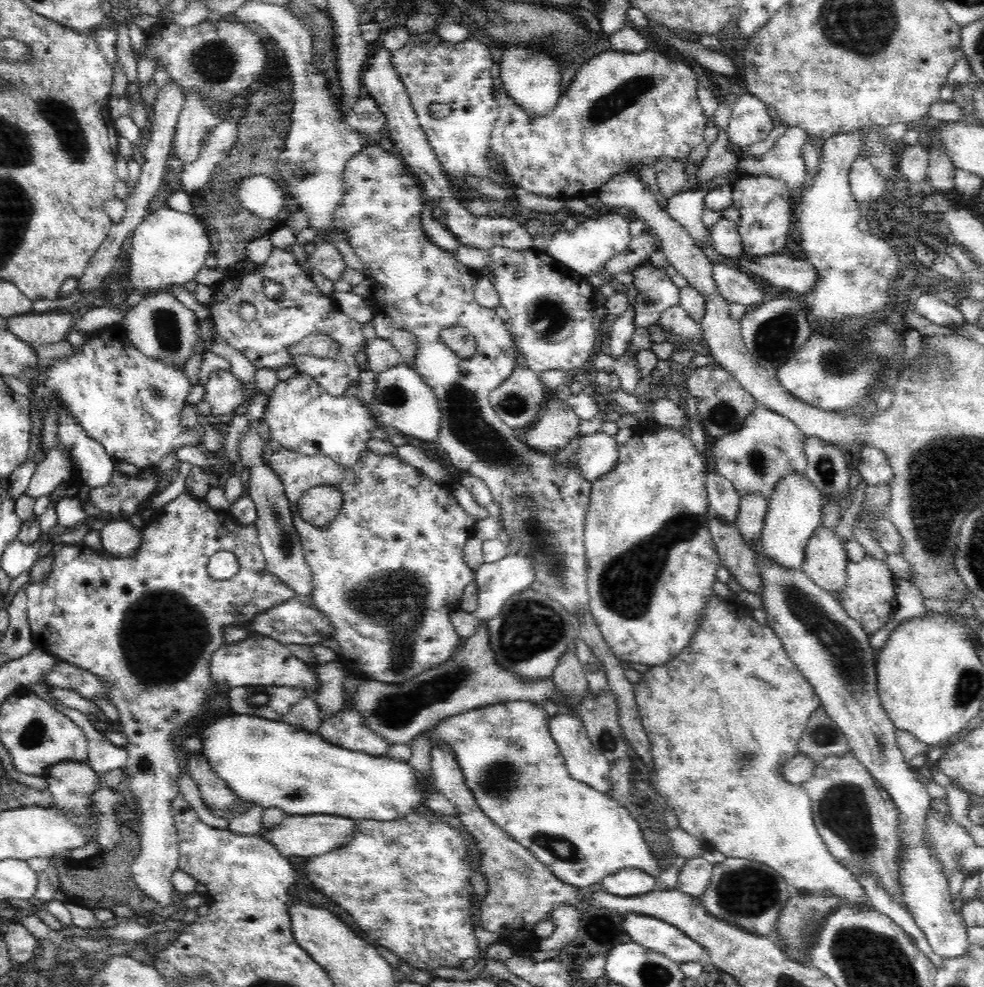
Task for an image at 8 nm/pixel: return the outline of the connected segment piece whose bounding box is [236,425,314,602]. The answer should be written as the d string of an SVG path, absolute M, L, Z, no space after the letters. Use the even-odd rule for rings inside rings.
M253 425L253 428L249 428L241 439L239 443L240 464L236 464L236 468L246 466L250 471L248 496L255 505L257 512L254 525L258 529L258 538L266 559L267 570L296 592L297 598L310 602L314 588L311 568L306 562L302 543L293 523L284 485L279 476L267 465L267 459L264 456L264 448L269 444L269 441L266 442L262 439L257 427Z

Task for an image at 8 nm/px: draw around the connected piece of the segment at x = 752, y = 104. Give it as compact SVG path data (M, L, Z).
M747 91L731 109L726 131L729 143L742 148L766 140L774 126L766 105Z

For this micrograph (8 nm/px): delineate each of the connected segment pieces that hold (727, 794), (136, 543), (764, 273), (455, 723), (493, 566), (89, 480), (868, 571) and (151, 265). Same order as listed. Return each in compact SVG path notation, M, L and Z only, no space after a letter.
M712 595L701 612L699 625L692 635L689 645L682 649L679 655L672 658L670 662L651 667L644 674L642 680L635 683L635 695L641 723L650 739L652 761L654 761L650 781L662 799L666 801L667 806L674 810L679 818L680 828L698 838L706 848L722 852L728 858L745 858L770 866L786 879L793 891L812 893L812 895L814 893L832 893L832 895L840 897L843 906L861 906L861 908L878 912L878 909L870 903L865 890L859 885L855 876L842 862L830 854L830 849L824 845L822 837L818 835L818 830L814 827L812 803L809 802L805 788L791 784L782 775L781 767L788 763L791 758L800 754L799 742L802 733L806 730L813 712L821 707L821 700L814 692L812 685L791 662L782 641L769 624L759 624L752 617L751 610L742 603L722 601L718 595Z
M129 520L108 522L99 527L98 531L103 549L111 555L126 558L127 556L135 555L138 547L141 545L141 528L134 527Z
M787 251L783 254L770 254L748 258L742 252L738 258L732 258L735 264L742 266L764 278L764 282L777 289L789 289L807 296L818 283L816 267L806 259L796 259Z
M510 700L502 701L496 704L489 704L483 707L473 708L469 711L458 713L445 719L442 719L434 728L430 729L429 739L432 741L432 747L439 745L440 743L446 743L452 747L452 753L456 755L456 761L462 769L462 773L468 788L473 793L476 803L479 808L484 812L486 816L492 819L495 826L501 828L503 832L506 832L510 837L518 842L522 847L527 848L534 856L546 867L553 872L553 875L562 882L575 886L576 888L588 888L596 882L601 882L603 878L606 878L609 874L614 874L623 868L640 868L652 876L656 876L660 870L658 870L658 860L652 853L651 848L647 845L643 838L643 833L638 825L638 822L632 818L629 814L629 810L620 806L616 800L610 796L594 791L594 788L588 787L588 785L580 783L578 780L574 780L570 776L569 769L566 767L566 762L559 746L555 743L553 736L551 735L548 724L548 713L538 703L528 702L527 700Z
M520 549L513 555L510 554L498 561L484 562L480 568L475 571L475 582L477 584L477 608L473 615L480 620L489 621L502 610L503 604L511 596L530 588L535 581L534 561L526 551Z
M60 410L58 439L76 459L78 478L90 488L106 486L115 477L116 462L107 455L106 449L80 427L68 410Z
M866 555L860 562L848 561L847 581L842 591L834 594L850 618L857 620L867 634L874 634L884 628L898 610L898 600L894 591L894 576L888 564L873 556Z
M162 206L148 216L133 230L129 250L129 282L143 296L154 296L166 286L184 285L196 278L206 264L208 252L215 245L215 236L206 231L198 217Z

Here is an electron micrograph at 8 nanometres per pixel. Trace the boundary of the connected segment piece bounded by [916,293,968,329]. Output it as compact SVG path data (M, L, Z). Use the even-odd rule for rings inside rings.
M924 293L923 298L918 299L916 309L922 317L943 327L958 329L968 323L960 310L942 302L932 294Z

